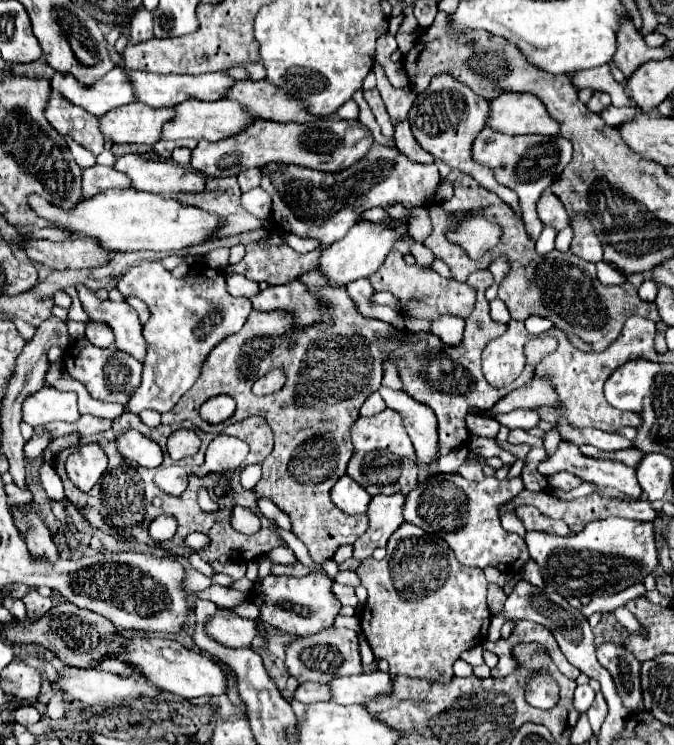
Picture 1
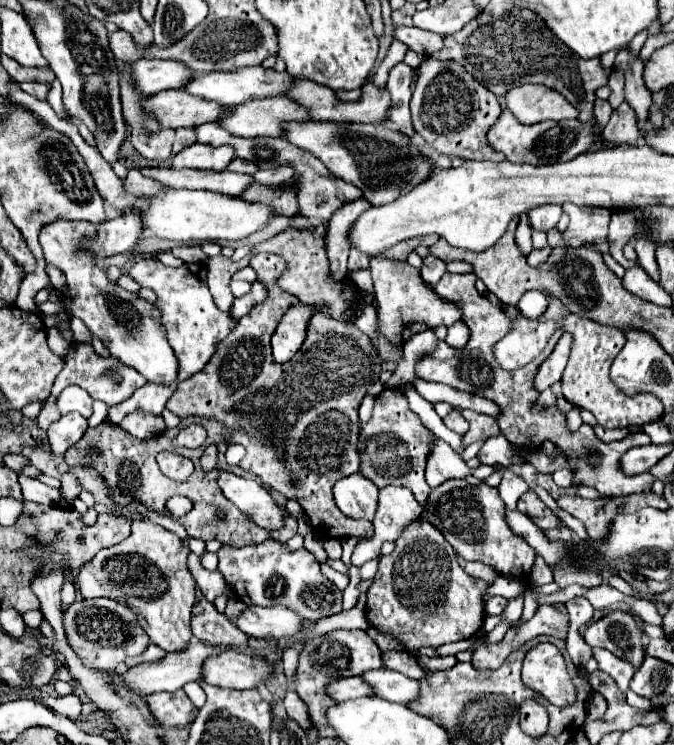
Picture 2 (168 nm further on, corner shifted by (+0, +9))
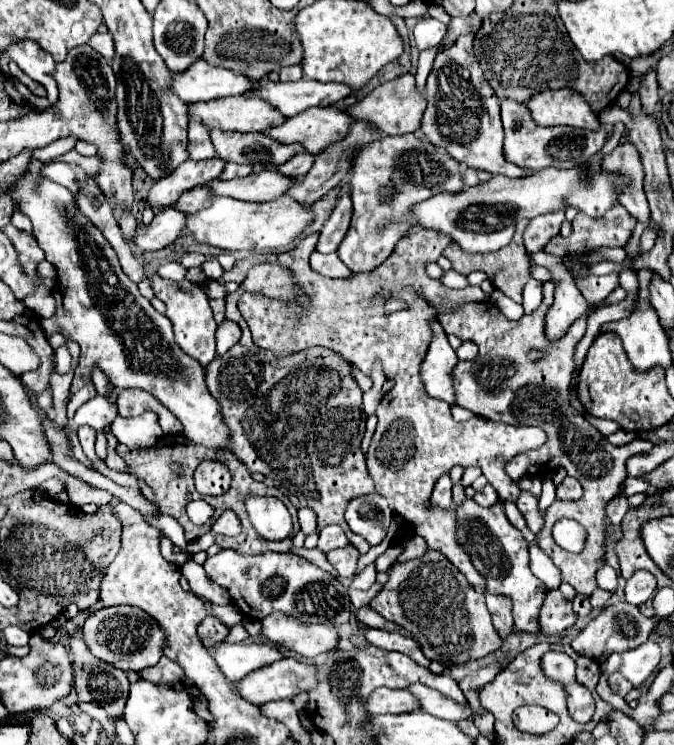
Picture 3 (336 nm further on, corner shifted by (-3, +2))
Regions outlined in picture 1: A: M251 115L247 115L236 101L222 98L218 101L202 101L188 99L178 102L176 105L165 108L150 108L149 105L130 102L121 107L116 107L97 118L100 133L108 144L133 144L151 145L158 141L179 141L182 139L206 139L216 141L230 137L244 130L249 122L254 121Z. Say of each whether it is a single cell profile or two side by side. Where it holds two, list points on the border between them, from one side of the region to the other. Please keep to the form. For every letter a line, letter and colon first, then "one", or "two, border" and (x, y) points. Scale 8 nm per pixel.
A: two, border (172, 109), (169, 119), (158, 132), (159, 140)

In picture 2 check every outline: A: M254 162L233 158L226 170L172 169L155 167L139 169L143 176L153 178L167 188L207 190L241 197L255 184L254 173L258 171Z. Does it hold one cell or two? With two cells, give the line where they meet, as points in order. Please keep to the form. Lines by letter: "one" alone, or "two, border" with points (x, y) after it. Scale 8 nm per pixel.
A: two, border (226, 169), (239, 172), (252, 175)

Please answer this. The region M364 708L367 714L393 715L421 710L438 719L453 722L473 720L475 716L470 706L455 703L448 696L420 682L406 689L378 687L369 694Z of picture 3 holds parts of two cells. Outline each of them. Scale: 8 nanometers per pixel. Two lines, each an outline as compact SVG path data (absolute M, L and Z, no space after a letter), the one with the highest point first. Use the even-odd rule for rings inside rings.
M413 683L412 686L406 688L406 691L412 692L418 700L418 710L434 715L438 719L453 722L474 719L475 714L470 706L455 703L448 696L430 689L423 683Z
M378 687L369 694L364 708L367 714L407 713L418 710L418 700L406 689Z

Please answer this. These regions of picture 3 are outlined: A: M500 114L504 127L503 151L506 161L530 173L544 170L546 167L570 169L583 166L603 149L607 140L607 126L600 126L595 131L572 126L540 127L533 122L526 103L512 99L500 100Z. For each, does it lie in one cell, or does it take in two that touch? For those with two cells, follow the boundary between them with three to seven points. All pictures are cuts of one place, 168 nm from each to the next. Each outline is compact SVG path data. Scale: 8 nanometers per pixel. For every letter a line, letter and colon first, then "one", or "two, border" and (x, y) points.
A: one

